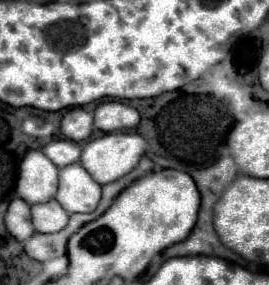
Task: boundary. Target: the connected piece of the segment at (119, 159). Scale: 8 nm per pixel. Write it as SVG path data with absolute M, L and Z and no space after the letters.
M105 134L89 140L81 150L81 166L99 184L109 184L131 172L147 152L147 142L139 134Z

